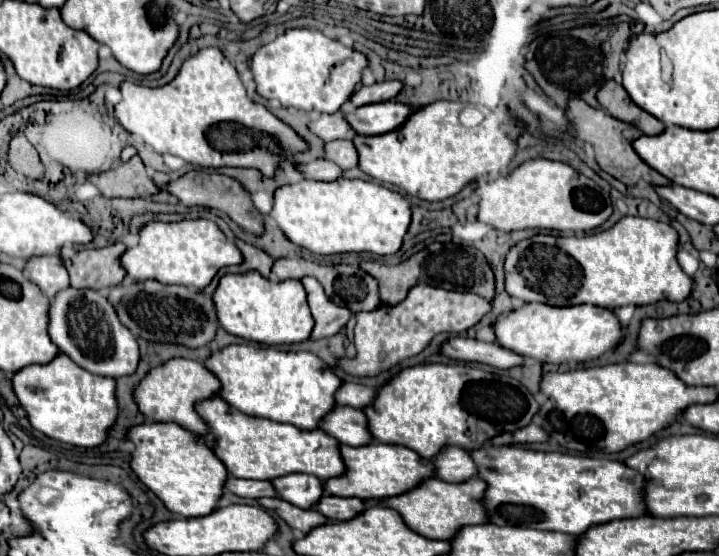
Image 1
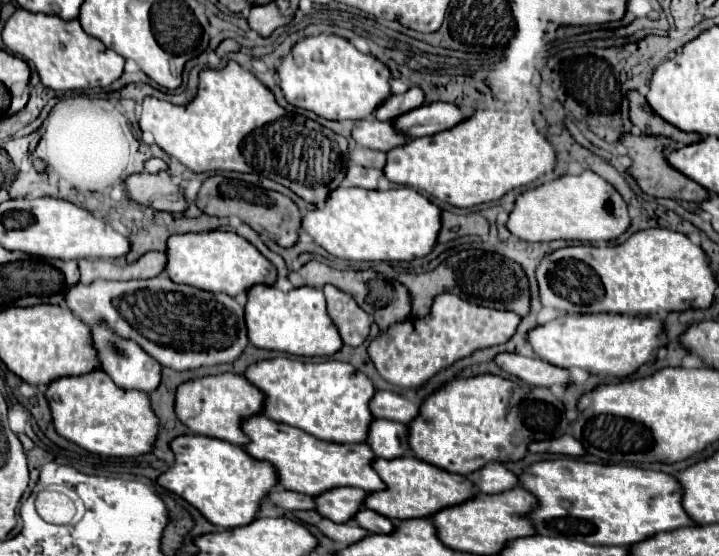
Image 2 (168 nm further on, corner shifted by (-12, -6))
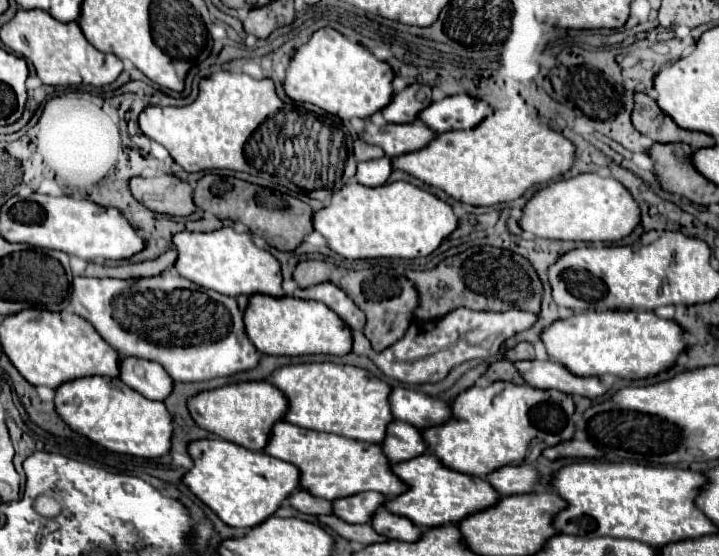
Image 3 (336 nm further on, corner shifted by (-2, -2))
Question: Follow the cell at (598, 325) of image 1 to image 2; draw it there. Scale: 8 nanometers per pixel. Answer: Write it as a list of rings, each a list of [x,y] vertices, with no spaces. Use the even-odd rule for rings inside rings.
[[[584,314],[584,316],[564,316],[552,320],[544,326],[538,326],[530,332],[528,342],[532,344],[538,358],[560,366],[560,368],[582,368],[590,374],[608,374],[616,378],[626,378],[634,374],[642,364],[648,364],[656,358],[656,352],[662,348],[660,334],[664,332],[664,322],[648,316],[622,316],[622,314]]]

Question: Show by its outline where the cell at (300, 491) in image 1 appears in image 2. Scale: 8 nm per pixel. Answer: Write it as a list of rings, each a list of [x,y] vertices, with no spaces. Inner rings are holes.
[[[340,488],[340,490],[330,490],[328,494],[320,494],[320,498],[316,498],[316,504],[318,512],[324,514],[324,518],[344,524],[356,516],[356,510],[362,510],[366,496],[368,496],[366,490]]]

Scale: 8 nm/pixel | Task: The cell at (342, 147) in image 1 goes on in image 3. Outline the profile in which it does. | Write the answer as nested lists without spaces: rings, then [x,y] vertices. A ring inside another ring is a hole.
[[[360,140],[354,142],[354,156],[356,160],[374,160],[374,158],[382,158],[384,156],[384,150],[378,148],[378,146],[370,146],[370,144],[364,144]]]

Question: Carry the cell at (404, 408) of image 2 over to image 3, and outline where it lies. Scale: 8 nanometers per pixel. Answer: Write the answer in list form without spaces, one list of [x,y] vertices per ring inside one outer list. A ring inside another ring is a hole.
[[[392,388],[390,392],[390,410],[394,418],[408,422],[416,428],[446,422],[450,418],[450,410],[446,406],[448,402],[440,402],[438,398],[408,388]]]

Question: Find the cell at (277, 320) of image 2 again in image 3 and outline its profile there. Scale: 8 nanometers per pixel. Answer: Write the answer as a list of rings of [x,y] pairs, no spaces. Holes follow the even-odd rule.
[[[252,294],[248,298],[248,306],[244,312],[244,324],[246,324],[246,334],[250,342],[264,354],[278,354],[278,356],[302,356],[302,354],[334,354],[334,356],[344,356],[352,350],[352,334],[344,326],[338,314],[334,314],[330,308],[316,300],[300,300],[294,296],[266,296],[266,294]]]

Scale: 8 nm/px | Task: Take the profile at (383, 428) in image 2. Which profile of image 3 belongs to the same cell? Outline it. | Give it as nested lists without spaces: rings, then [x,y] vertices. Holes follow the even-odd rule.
[[[394,420],[386,428],[386,442],[382,444],[382,452],[390,462],[396,464],[396,462],[404,462],[424,454],[426,446],[422,442],[418,428],[406,422]]]

